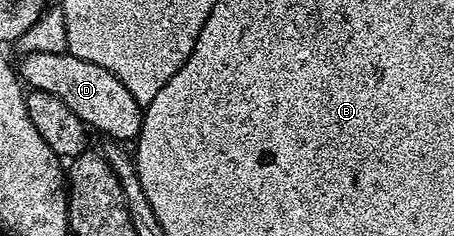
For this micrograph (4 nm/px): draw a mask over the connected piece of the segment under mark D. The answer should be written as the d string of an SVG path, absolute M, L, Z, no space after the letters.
M31 52L22 54L19 60L19 78L26 88L46 91L51 93L51 97L59 97L59 101L63 101L63 105L67 105L75 117L85 122L86 128L106 135L109 141L136 140L141 132L143 109L135 97L131 97L127 85L123 85L117 75L103 69L103 65L91 65L91 61L83 61L68 53Z

